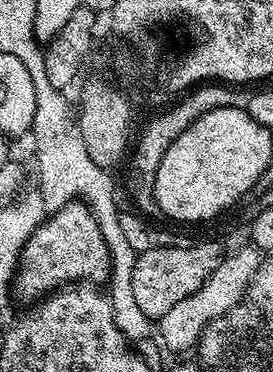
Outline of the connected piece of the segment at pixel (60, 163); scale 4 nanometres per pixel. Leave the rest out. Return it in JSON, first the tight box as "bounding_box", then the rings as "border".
{"bounding_box":[30,84,157,342],"border":[[[40,84],[34,88],[35,114],[30,138],[35,141],[34,150],[38,168],[36,189],[42,196],[45,213],[58,211],[72,201],[87,203],[93,216],[98,220],[99,228],[111,253],[112,274],[108,281],[108,297],[111,300],[115,323],[131,342],[153,339],[157,333],[157,323],[142,312],[138,300],[134,297],[133,264],[136,263],[136,254],[130,248],[127,239],[123,238],[122,228],[119,227],[120,207],[118,208],[116,204],[116,190],[111,178],[113,175],[95,164],[87,155],[86,144],[82,141],[74,108],[72,110],[66,98],[68,96],[53,86],[48,86],[45,91],[52,99],[44,102],[44,90],[45,87]]]}

